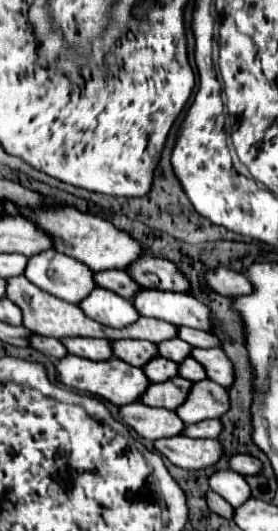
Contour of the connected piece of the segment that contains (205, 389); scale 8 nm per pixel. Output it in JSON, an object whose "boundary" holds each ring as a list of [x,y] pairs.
{"boundary":[[[211,380],[195,382],[185,404],[175,412],[185,424],[201,422],[207,418],[221,418],[229,410],[229,394],[223,386]]]}

